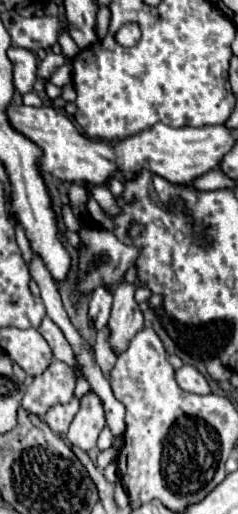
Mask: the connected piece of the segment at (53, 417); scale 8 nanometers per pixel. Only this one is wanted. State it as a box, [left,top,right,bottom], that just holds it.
[45,398,79,436]

